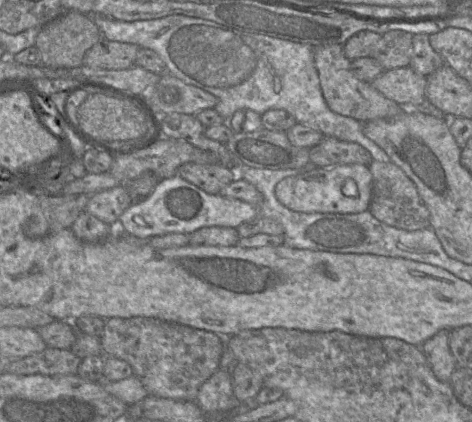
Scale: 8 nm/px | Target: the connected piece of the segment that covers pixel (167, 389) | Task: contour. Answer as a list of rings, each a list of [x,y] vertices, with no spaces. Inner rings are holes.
[[[146,317],[106,319],[100,337],[103,356],[127,362],[150,396],[196,401],[201,385],[220,368],[225,337]]]

